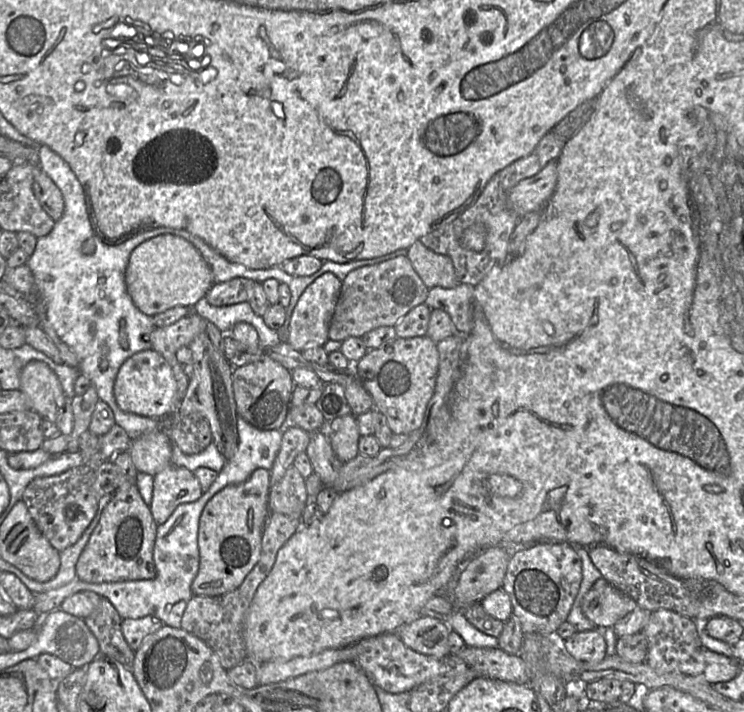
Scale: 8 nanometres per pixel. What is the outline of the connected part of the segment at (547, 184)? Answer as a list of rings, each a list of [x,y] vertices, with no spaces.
[[[557,160],[548,162],[535,175],[521,180],[509,192],[507,206],[518,217],[542,211],[552,197],[557,184]]]

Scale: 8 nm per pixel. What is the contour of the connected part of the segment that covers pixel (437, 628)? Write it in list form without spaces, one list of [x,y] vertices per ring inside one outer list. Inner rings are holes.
[[[420,615],[417,619],[399,626],[399,638],[410,649],[441,659],[452,654],[449,651],[449,627],[445,621]]]

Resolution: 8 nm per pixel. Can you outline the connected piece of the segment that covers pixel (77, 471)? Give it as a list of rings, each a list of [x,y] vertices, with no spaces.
[[[84,464],[59,475],[35,478],[23,492],[22,500],[36,527],[58,552],[76,543],[96,515],[100,497],[92,490],[93,468]]]

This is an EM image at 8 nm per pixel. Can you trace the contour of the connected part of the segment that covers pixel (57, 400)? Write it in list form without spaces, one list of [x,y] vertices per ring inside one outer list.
[[[32,360],[20,373],[20,389],[29,400],[31,410],[36,411],[42,418],[54,423],[61,434],[69,436],[73,430],[72,399],[68,397],[56,373],[44,362]]]

